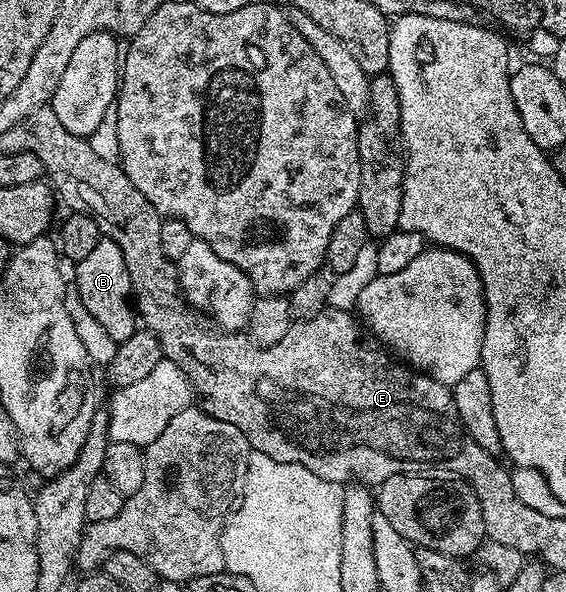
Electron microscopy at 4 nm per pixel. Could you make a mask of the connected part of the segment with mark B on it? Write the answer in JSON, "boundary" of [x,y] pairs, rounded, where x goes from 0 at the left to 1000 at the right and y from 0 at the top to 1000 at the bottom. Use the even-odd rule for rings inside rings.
{"boundary":[[[180,400],[163,419],[152,438],[141,439],[129,451],[127,481],[141,493],[141,507],[148,507],[148,520],[163,527],[163,535],[191,559],[191,568],[208,579],[226,574],[237,559],[246,556],[247,544],[240,535],[240,519],[233,508],[230,468],[219,446],[219,426],[212,426],[212,412],[196,402]]]}

